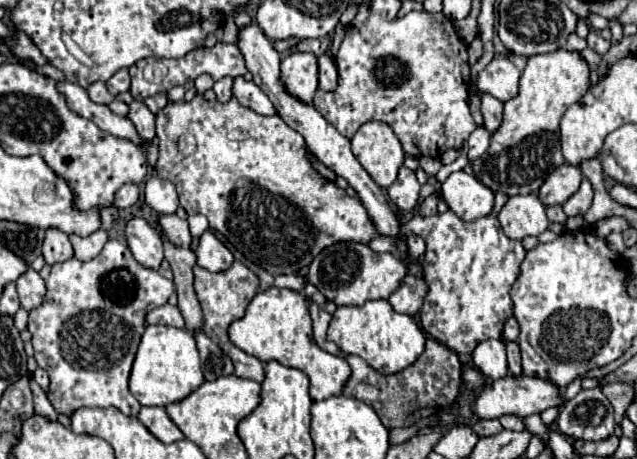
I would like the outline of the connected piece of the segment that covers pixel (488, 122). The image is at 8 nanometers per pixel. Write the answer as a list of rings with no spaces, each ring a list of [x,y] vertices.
[[[483,91],[477,93],[481,97],[481,113],[483,113],[483,123],[489,133],[499,129],[501,125],[501,115],[503,115],[503,103],[495,99],[493,95],[485,95]]]

